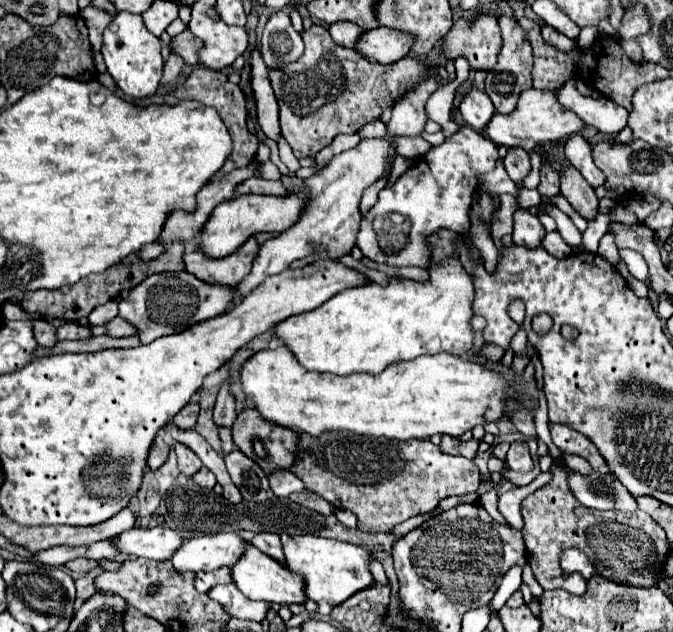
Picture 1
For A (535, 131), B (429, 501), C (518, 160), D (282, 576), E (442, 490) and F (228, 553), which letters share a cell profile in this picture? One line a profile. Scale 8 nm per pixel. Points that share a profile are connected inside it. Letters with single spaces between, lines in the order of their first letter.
A
B E
C
D
F

